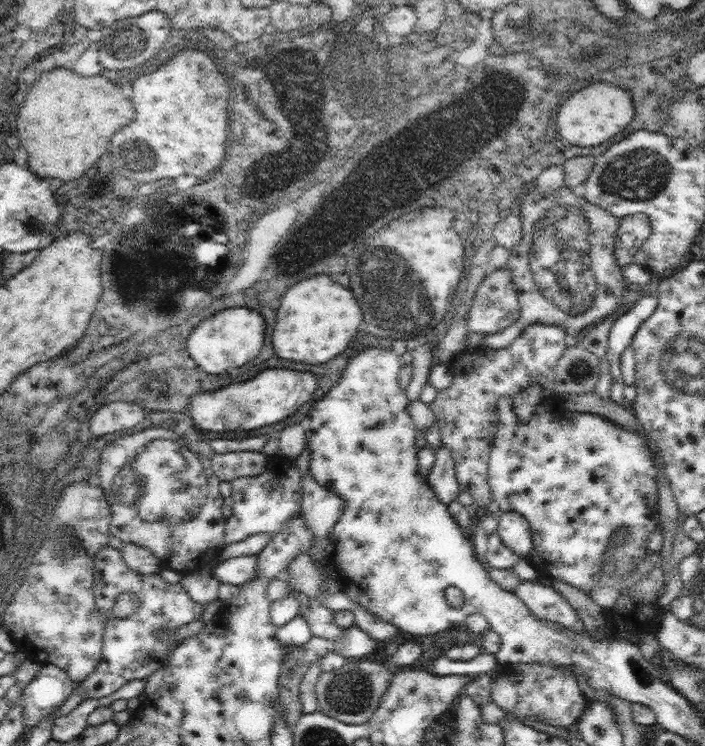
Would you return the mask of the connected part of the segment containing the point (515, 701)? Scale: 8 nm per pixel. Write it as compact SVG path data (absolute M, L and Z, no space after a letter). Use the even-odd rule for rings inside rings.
M552 663L504 664L506 674L492 684L492 701L506 712L520 717L536 716L536 720L552 726L575 728L590 702L590 693L585 693L578 684L572 669Z

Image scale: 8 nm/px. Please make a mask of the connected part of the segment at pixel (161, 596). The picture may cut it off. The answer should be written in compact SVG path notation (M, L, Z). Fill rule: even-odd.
M108 544L95 554L93 567L96 609L106 617L106 622L101 661L94 672L76 684L76 687L83 690L86 699L110 696L131 680L147 680L154 672L164 669L178 644L166 639L156 639L154 631L177 630L189 622L198 620L206 609L206 605L190 599L181 581L171 584L165 582L159 573L141 575L130 570L121 551ZM122 593L132 593L140 601L136 612L125 618L112 614L116 599Z

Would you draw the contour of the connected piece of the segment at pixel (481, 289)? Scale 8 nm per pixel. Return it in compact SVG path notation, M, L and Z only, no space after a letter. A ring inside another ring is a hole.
M499 268L489 275L486 274L480 281L467 314L467 325L470 331L491 335L517 322L520 318L521 308L518 293L514 290L512 277L510 269Z

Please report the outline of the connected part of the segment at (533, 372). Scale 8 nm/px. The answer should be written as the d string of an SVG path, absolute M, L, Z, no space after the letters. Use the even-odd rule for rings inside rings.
M530 323L509 347L498 350L481 348L480 353L468 359L462 369L458 370L458 366L456 366L456 372L460 372L460 374L454 374L450 388L439 390L436 398L430 403L436 417L434 424L440 427L441 444L448 448L454 460L455 476L459 482L459 488L461 491L468 492L474 499L475 516L488 512L487 509L490 504L491 491L487 483L488 464L496 438L496 429L498 429L497 404L499 400L504 397L513 398L529 384L539 384L544 389L552 388L558 359L567 349L566 335L566 327Z

